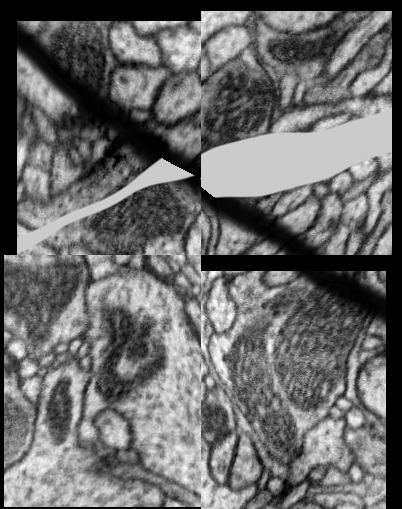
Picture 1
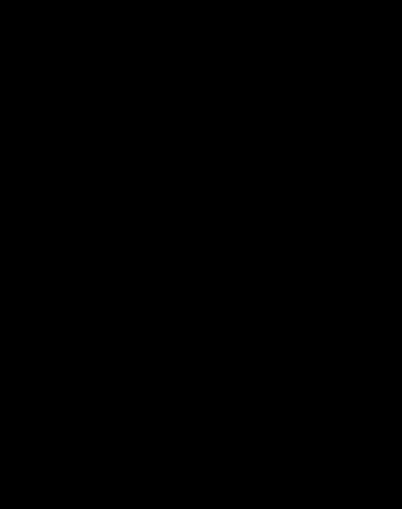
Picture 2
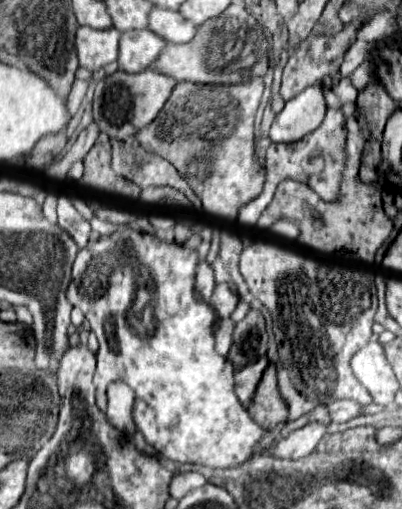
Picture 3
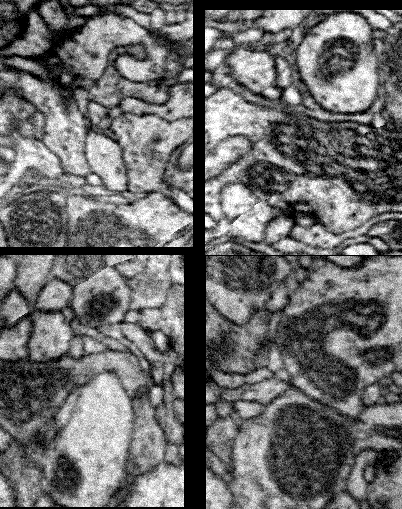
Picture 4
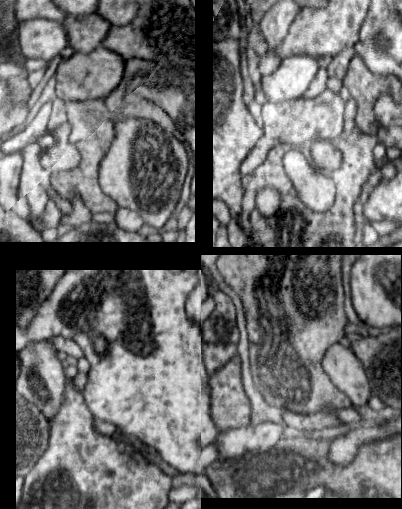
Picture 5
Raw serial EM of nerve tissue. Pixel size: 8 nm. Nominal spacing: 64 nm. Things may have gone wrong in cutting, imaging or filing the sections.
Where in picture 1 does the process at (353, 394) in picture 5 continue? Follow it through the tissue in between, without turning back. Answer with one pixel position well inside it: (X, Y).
(320, 445)

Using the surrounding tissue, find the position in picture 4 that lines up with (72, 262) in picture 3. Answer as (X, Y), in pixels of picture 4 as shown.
(310, 395)

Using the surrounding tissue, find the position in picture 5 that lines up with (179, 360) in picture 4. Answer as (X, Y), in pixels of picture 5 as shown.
(27, 164)

